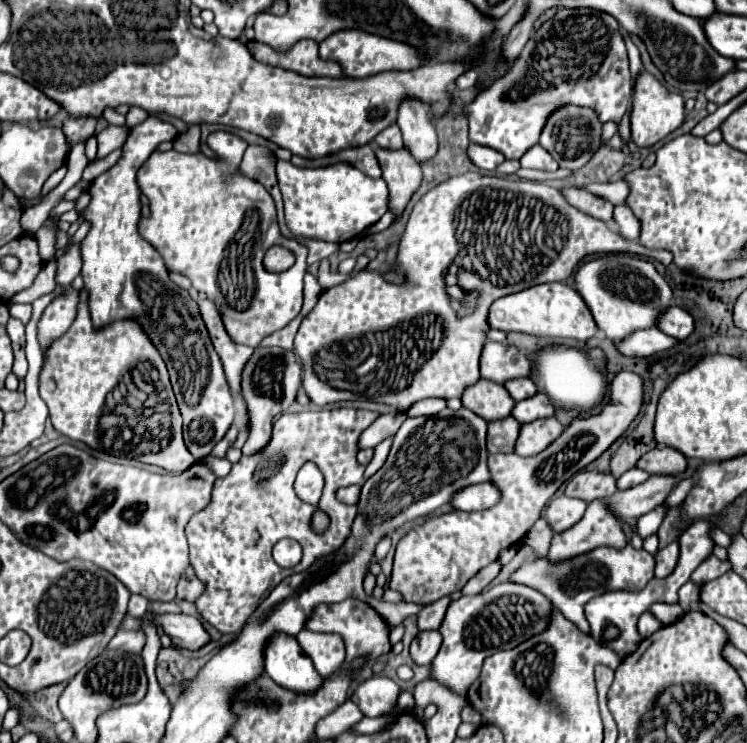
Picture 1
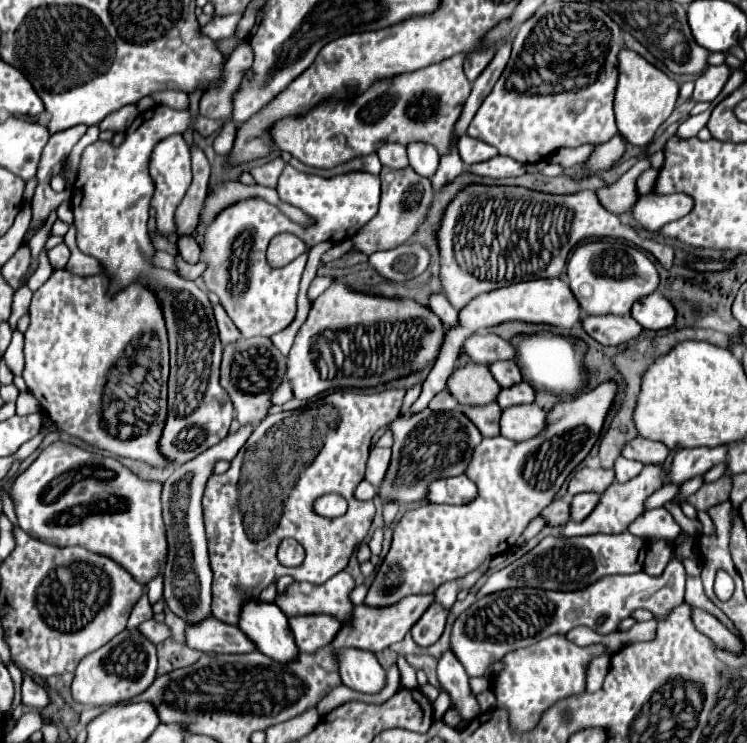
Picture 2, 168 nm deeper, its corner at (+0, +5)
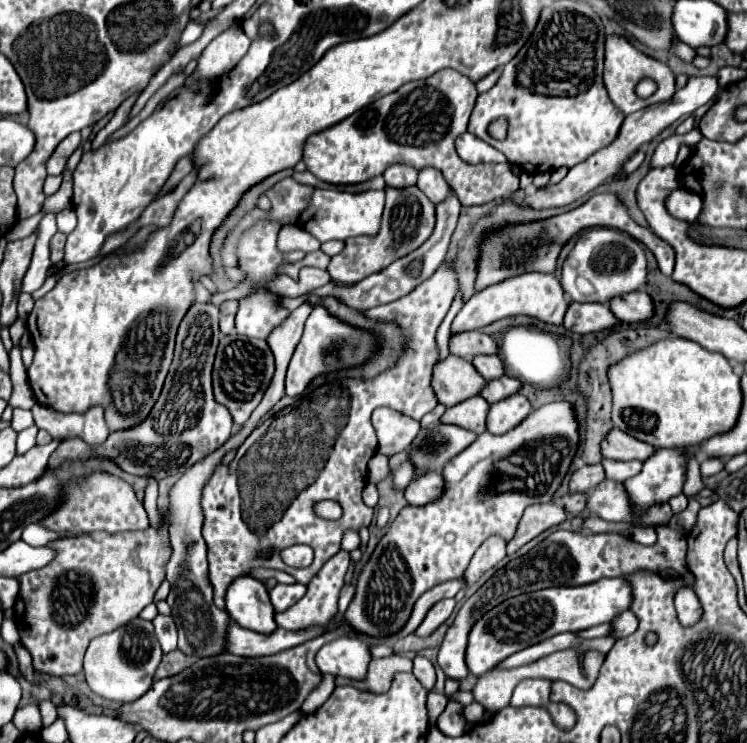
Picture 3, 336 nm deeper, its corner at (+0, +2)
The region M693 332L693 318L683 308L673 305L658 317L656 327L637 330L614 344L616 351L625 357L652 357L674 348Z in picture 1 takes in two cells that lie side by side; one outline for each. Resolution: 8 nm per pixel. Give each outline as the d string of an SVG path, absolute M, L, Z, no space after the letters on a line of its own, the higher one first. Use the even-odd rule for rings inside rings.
M673 305L658 317L656 329L677 341L686 340L694 332L694 320L686 310Z
M656 327L637 330L623 341L615 342L615 349L625 357L652 357L674 348L679 341L663 334Z

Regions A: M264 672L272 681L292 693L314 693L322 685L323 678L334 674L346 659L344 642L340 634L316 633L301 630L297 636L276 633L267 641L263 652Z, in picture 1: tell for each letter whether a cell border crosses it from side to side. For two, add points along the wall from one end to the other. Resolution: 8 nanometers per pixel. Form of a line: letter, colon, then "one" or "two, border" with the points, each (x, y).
A: two, border (296, 637), (296, 642), (312, 662), (314, 669), (323, 677)

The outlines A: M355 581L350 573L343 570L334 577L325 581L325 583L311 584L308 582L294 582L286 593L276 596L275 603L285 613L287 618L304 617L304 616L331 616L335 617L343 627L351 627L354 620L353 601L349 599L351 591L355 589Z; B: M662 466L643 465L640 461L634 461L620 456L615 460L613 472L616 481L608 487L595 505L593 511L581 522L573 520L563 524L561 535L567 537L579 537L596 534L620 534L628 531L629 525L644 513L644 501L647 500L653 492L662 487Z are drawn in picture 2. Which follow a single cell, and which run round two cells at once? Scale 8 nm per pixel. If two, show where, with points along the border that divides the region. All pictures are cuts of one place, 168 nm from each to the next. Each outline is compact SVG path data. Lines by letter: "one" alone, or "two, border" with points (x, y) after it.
A: one
B: two, border (646, 466), (637, 476), (624, 482), (616, 481)

